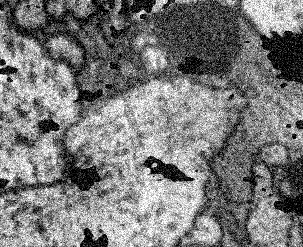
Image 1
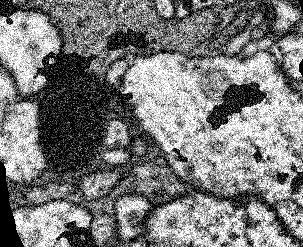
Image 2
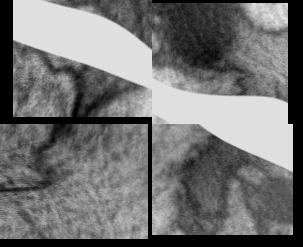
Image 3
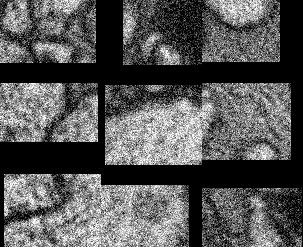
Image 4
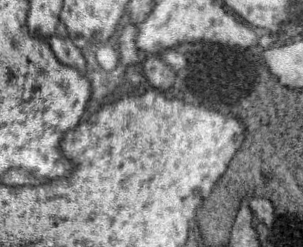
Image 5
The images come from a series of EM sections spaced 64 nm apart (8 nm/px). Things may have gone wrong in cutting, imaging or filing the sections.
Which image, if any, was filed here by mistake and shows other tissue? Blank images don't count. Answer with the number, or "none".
none

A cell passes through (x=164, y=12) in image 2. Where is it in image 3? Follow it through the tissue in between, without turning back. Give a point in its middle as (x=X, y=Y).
(x=251, y=176)

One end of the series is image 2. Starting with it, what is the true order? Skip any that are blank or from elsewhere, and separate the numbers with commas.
2, 4, 1, 3, 5

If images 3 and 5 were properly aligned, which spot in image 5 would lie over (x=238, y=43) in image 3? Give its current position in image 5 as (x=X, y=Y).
(x=250, y=92)

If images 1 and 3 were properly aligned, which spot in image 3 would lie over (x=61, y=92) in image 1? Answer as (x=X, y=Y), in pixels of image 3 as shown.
(x=56, y=99)

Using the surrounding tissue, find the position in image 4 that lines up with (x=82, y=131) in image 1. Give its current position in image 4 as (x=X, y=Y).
(x=69, y=122)

